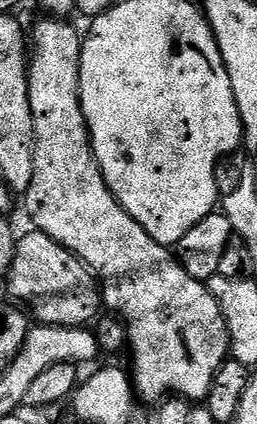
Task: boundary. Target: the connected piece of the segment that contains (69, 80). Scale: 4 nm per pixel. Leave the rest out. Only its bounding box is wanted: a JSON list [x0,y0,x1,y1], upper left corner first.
[22,17,230,405]

